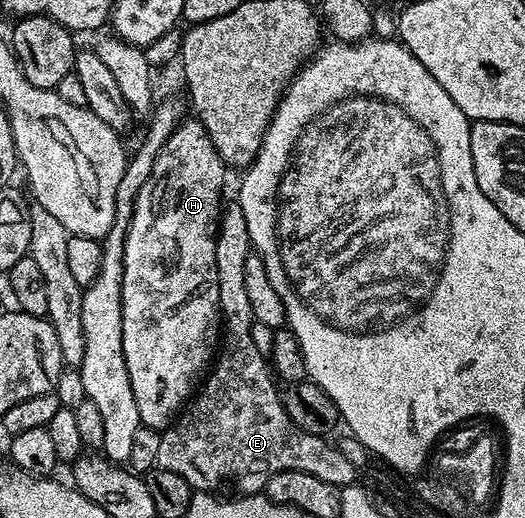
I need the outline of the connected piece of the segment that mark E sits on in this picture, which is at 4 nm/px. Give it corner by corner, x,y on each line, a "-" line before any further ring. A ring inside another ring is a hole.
233,202
233,205
231,205
229,209
227,208
228,207
220,213
220,223
217,226
217,241
215,242
215,263
216,269
218,270
218,306
220,308
220,323
223,325
223,335
220,337
219,351
216,353
215,363
212,365
211,371
204,377
203,383
205,382
205,385
203,385
203,383
200,385
199,391
196,393
192,403
188,405
187,411
177,416
173,423
161,432
159,458
157,459
156,467
162,468
163,470
171,470
171,474
179,474
179,478
183,478
187,481
194,490
213,490
213,487
215,487
224,476
230,476
230,478
233,479
234,486
238,488
236,490
238,493
257,494
264,489
268,479
271,478
272,475
279,474
280,471
307,471
316,476
316,478
321,478
324,482
329,482
337,488
346,488
346,486
354,483
354,481
358,479
358,469
353,468
351,462
347,462
347,458
343,458
343,454
339,454
339,450
332,443
326,442
322,437
316,436
315,434
307,434
303,430
299,430
299,426
295,426
295,422
291,422
279,388
277,392
276,386
278,387
278,385
271,375
270,365
266,363
262,357
258,356
255,342
251,340
251,326
254,319
251,302
247,298
247,290
245,289
247,286
247,278
245,277
247,258
251,254
251,245
249,235
247,234
247,220
243,218
243,210
241,209
240,203

